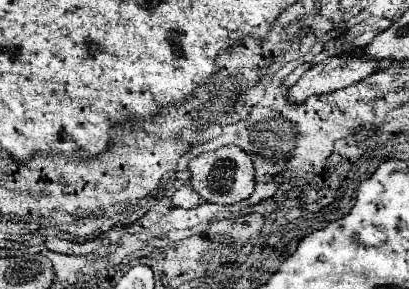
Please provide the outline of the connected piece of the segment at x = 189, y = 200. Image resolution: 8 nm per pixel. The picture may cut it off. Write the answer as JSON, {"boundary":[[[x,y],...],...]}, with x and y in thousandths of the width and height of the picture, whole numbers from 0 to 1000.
{"boundary":[[[443,644],[423,671],[423,713],[438,713],[438,720],[482,720],[487,706],[491,706],[491,678],[467,644]]]}

